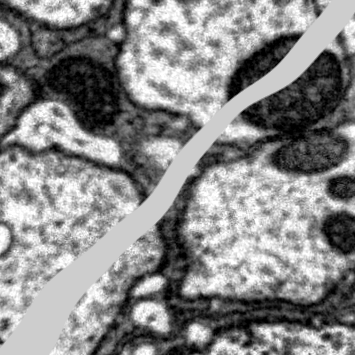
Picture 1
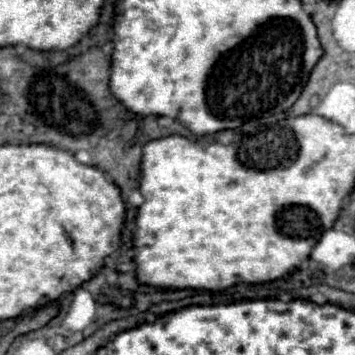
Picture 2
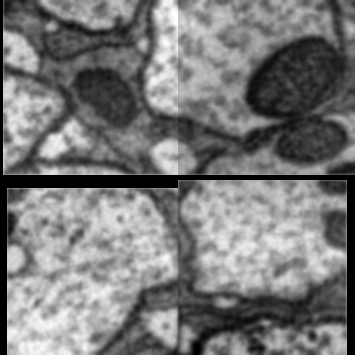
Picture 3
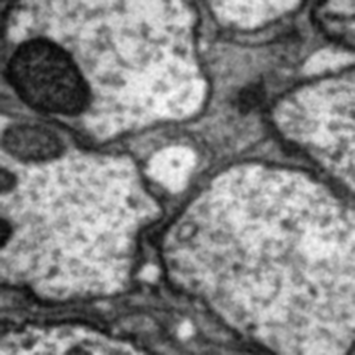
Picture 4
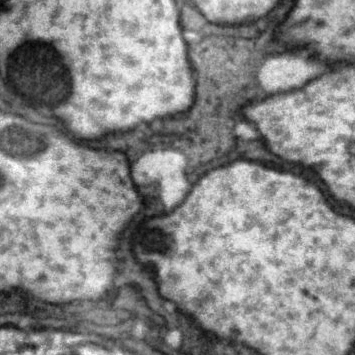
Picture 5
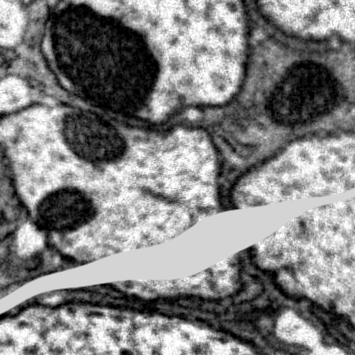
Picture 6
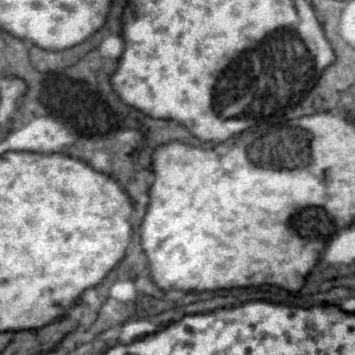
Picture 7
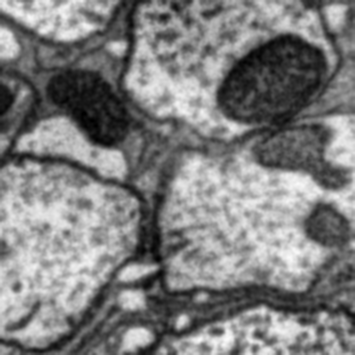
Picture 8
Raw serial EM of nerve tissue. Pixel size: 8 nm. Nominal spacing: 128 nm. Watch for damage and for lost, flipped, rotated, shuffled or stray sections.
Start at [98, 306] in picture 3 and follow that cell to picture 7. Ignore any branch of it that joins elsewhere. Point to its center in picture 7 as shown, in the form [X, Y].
[31, 233]

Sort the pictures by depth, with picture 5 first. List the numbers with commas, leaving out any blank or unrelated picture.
5, 4, 3, 1, 8, 7, 2, 6

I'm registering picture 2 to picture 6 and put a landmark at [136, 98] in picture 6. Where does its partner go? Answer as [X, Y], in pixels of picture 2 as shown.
[215, 106]

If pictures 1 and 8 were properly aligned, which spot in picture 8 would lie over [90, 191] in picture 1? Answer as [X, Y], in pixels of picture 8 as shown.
[100, 201]

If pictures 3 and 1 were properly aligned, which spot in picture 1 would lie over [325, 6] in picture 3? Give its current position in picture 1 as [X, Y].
[317, 1]

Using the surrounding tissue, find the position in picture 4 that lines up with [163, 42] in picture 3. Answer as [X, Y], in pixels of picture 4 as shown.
[194, 45]

